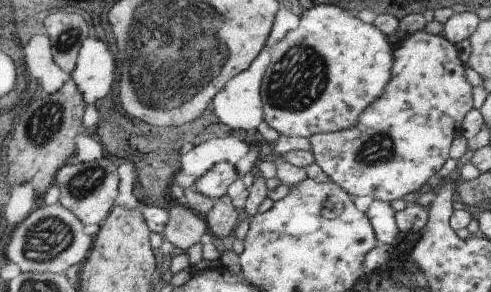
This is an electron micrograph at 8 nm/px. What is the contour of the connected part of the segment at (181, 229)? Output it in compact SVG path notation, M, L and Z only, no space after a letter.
M177 202L171 209L170 220L165 228L166 240L173 246L186 251L194 244L200 244L204 234L210 230L206 215L199 215L183 202Z

